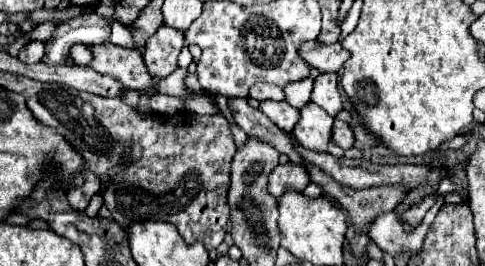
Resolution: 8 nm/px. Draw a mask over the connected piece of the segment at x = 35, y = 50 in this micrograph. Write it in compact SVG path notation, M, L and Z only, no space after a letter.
M33 41L26 44L18 54L20 61L26 64L40 62L45 53L45 44L40 41Z

